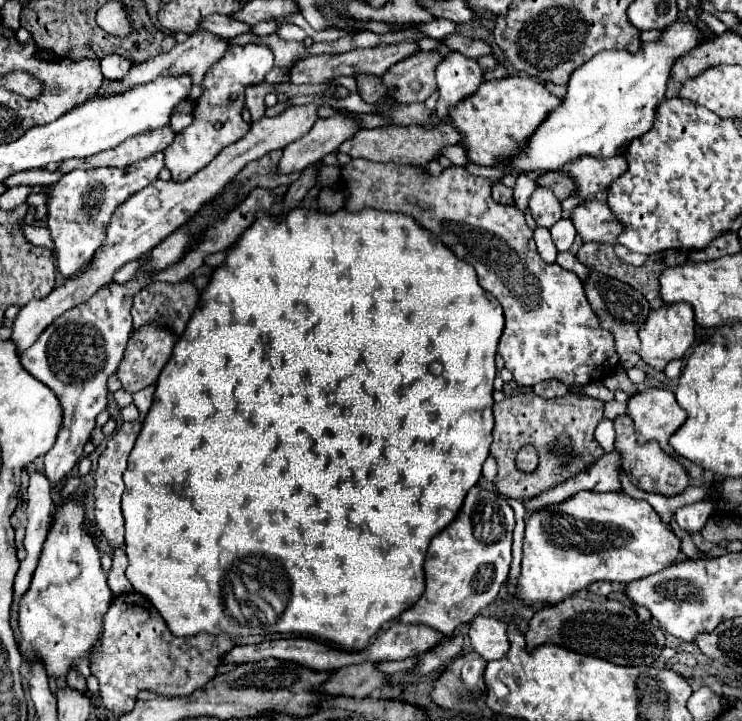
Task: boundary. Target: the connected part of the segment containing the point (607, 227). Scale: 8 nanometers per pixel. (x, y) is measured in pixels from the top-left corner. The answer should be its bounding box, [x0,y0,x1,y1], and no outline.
[570,199,646,265]

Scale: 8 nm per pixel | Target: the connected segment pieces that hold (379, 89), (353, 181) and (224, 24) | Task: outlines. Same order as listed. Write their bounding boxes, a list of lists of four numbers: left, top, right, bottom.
[[356,75,386,103],[342,159,618,385],[200,15,252,39]]

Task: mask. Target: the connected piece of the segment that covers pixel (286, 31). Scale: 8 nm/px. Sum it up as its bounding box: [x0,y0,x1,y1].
[276,23,306,41]

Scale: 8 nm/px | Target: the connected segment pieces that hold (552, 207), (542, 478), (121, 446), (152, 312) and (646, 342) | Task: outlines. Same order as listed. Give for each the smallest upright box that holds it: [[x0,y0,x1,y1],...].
[[530,187,562,227],[490,393,604,501],[94,421,142,549],[132,281,200,335],[638,303,696,371]]

